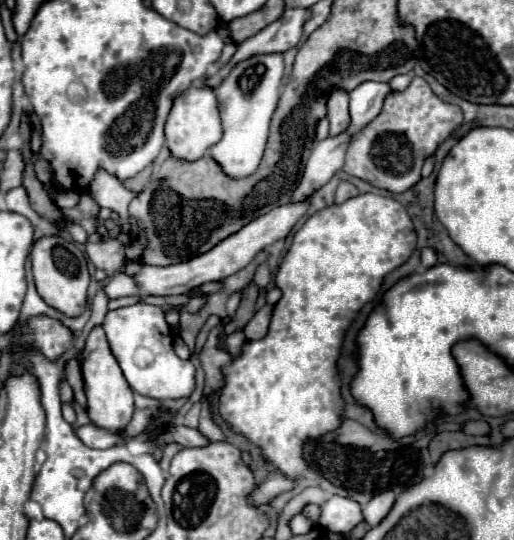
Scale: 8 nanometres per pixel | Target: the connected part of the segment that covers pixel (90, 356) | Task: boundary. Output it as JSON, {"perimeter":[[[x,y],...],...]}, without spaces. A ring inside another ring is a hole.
{"perimeter":[[[95,325],[87,337],[85,349],[81,353],[81,371],[83,371],[83,383],[85,383],[85,393],[87,393],[87,413],[91,417],[91,421],[97,427],[105,427],[105,429],[113,429],[113,431],[121,431],[133,417],[133,391],[117,363],[117,359],[113,357],[105,331],[101,325]]]}

